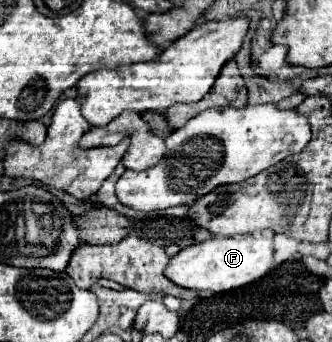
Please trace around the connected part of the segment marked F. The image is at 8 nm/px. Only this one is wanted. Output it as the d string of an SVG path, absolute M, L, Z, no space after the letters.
M234 235L212 237L202 243L184 247L166 267L166 277L180 287L196 291L224 293L250 285L274 269L274 239L264 235Z

